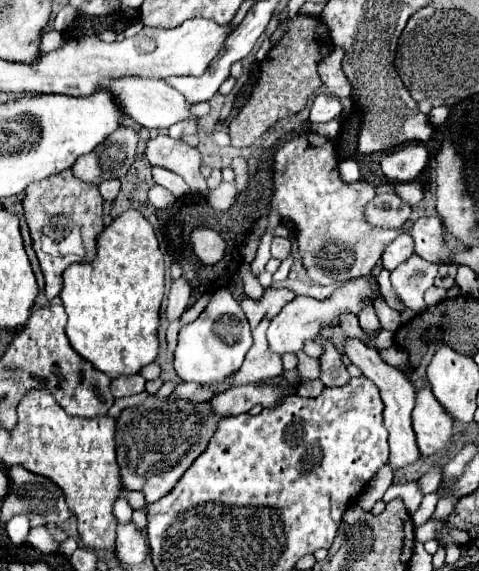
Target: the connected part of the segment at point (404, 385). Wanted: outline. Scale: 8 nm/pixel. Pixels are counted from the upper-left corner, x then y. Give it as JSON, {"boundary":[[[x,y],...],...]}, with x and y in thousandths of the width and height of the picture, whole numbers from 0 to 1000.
{"boundary":[[[727,590],[718,597],[718,622],[756,650],[760,660],[768,660],[789,681],[793,681],[793,695],[802,702],[802,748],[810,755],[810,776],[814,776],[814,818],[818,825],[831,825],[848,814],[860,814],[864,807],[873,807],[877,786],[868,779],[868,762],[860,751],[860,716],[864,716],[864,702],[868,702],[868,685],[856,671],[856,664],[827,643],[810,639],[785,611],[764,608],[752,594],[735,594]]]}

